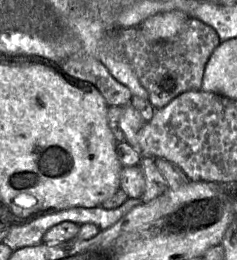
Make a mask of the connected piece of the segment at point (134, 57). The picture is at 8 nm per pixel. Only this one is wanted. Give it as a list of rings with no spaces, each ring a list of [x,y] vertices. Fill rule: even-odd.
[[[190,18],[185,28],[170,40],[149,41],[139,27],[118,29],[109,36],[109,50],[129,62],[138,80],[147,90],[148,100],[155,109],[165,107],[183,92],[201,90],[207,62],[220,43],[221,40],[215,29],[196,18]]]

